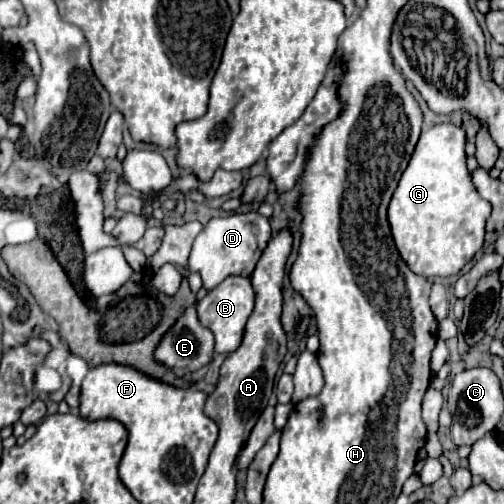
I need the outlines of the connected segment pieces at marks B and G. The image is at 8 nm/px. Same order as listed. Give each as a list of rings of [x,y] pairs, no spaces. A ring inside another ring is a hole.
[[[228,276],[224,282],[220,282],[214,290],[210,290],[196,306],[200,322],[212,330],[216,340],[216,352],[234,352],[244,336],[246,322],[254,310],[254,290],[250,284],[250,278],[244,276]]]
[[[434,124],[424,130],[388,206],[396,248],[414,274],[426,278],[458,274],[484,246],[484,228],[492,206],[476,192],[464,148],[462,126]]]

